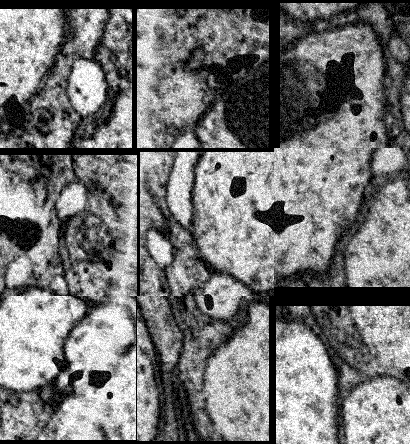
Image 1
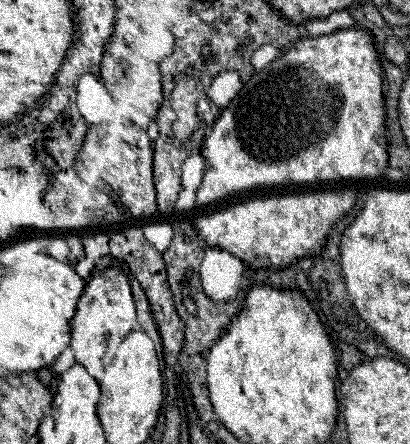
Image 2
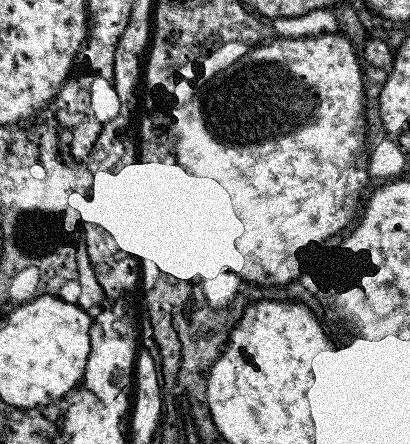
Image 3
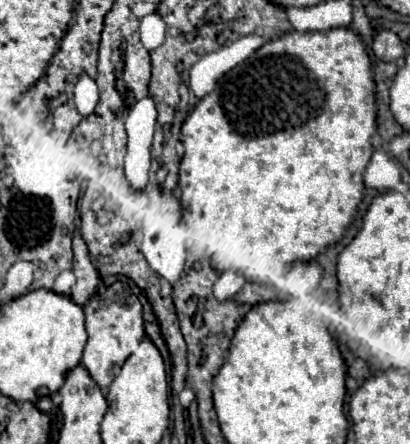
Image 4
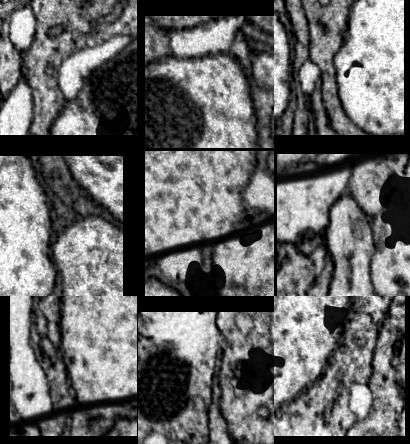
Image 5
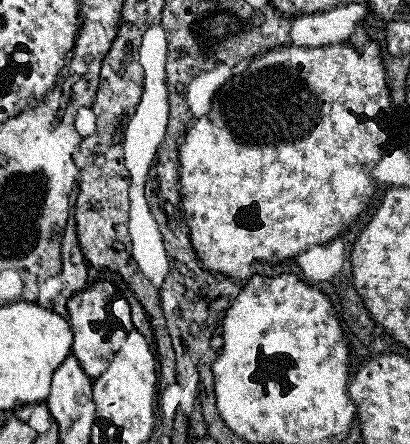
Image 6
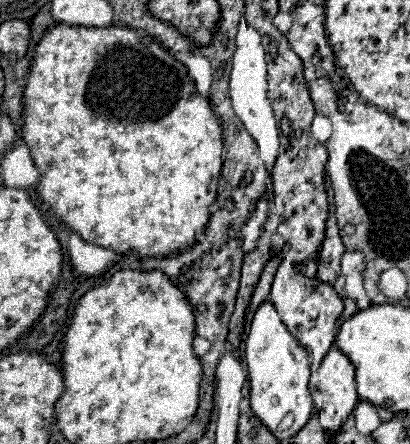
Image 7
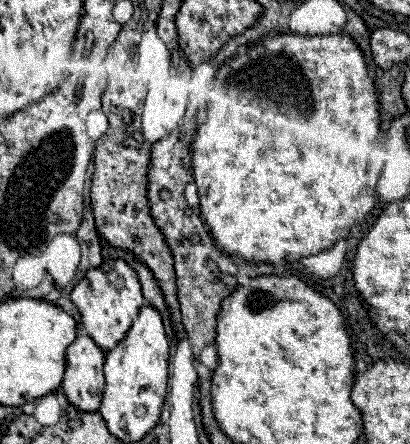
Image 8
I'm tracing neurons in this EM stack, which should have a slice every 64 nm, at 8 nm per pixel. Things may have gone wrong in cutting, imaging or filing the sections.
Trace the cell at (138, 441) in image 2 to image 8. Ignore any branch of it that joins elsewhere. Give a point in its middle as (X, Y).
(137, 371)

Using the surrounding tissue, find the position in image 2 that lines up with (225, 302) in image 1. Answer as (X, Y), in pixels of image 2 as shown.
(227, 290)

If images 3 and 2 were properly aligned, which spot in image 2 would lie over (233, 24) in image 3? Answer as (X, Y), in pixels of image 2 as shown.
(263, 25)

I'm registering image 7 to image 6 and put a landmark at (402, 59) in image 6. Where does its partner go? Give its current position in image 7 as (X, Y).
(11, 59)

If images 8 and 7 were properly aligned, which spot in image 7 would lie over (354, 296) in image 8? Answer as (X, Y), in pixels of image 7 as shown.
(59, 285)

